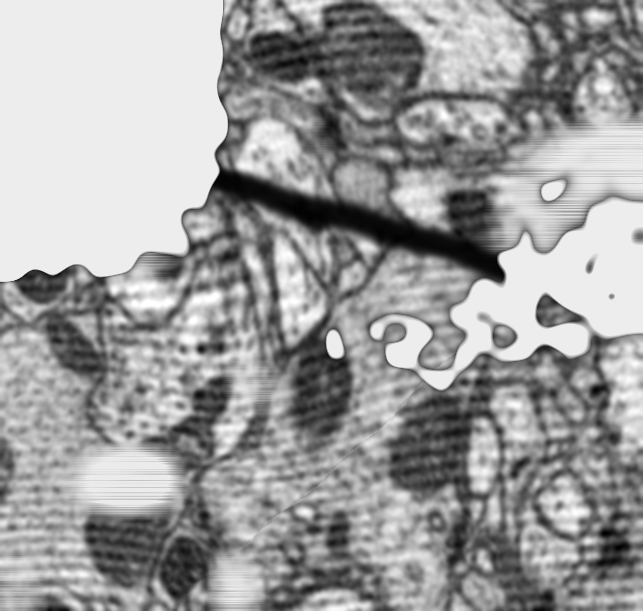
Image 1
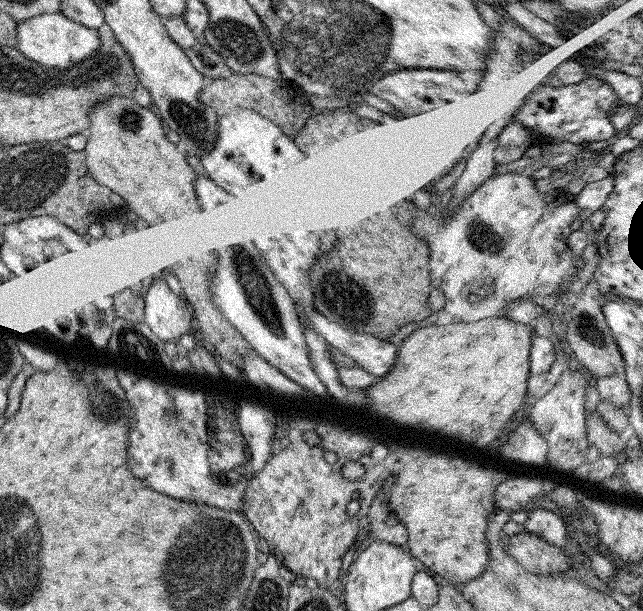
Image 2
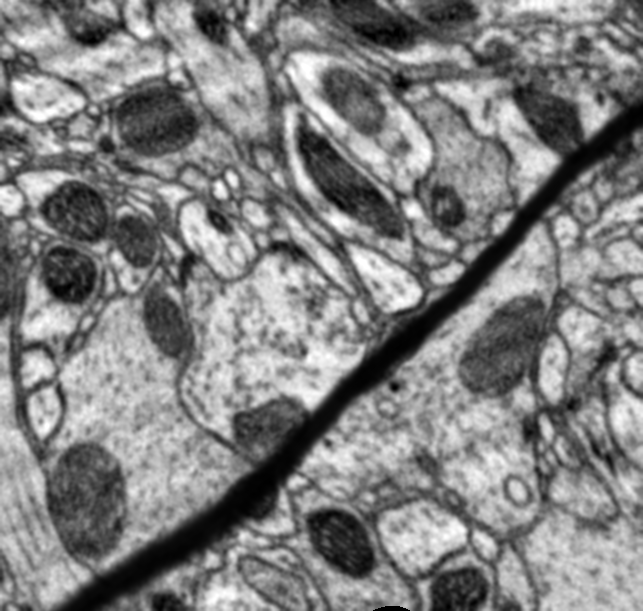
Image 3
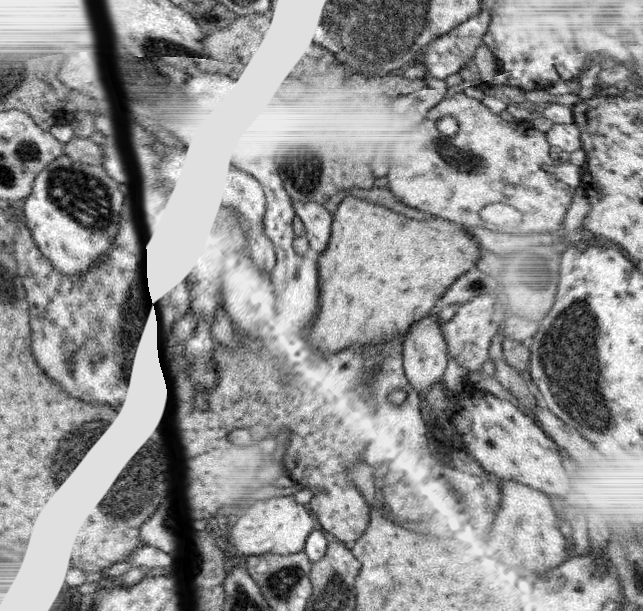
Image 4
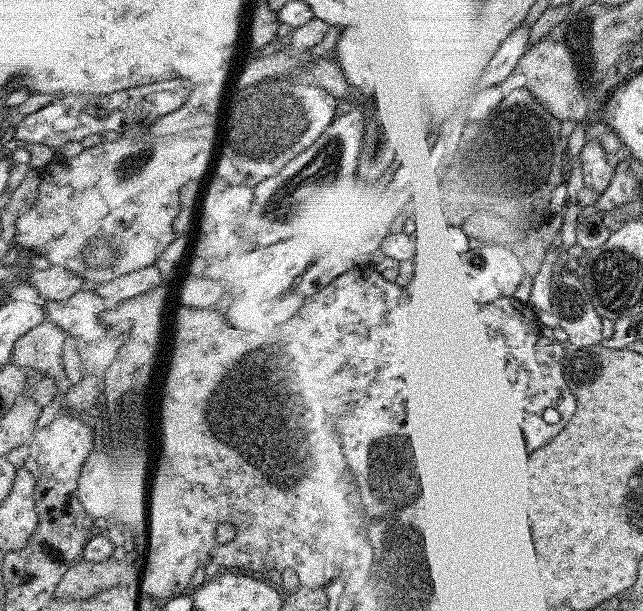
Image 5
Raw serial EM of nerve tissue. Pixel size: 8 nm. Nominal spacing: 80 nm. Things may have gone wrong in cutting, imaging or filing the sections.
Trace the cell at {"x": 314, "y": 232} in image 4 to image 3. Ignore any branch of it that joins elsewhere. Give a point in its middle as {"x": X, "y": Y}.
{"x": 425, "y": 235}

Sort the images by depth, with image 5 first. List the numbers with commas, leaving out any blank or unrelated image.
5, 3, 1, 2, 4

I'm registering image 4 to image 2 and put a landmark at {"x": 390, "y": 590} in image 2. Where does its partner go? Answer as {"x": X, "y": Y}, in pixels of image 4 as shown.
{"x": 282, "y": 545}

